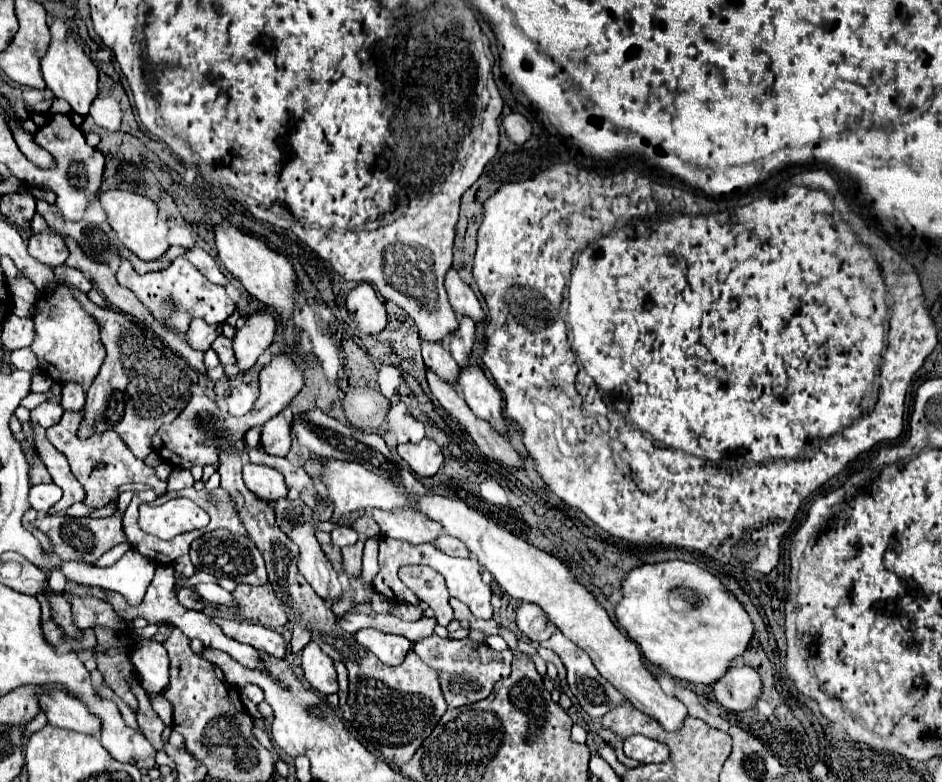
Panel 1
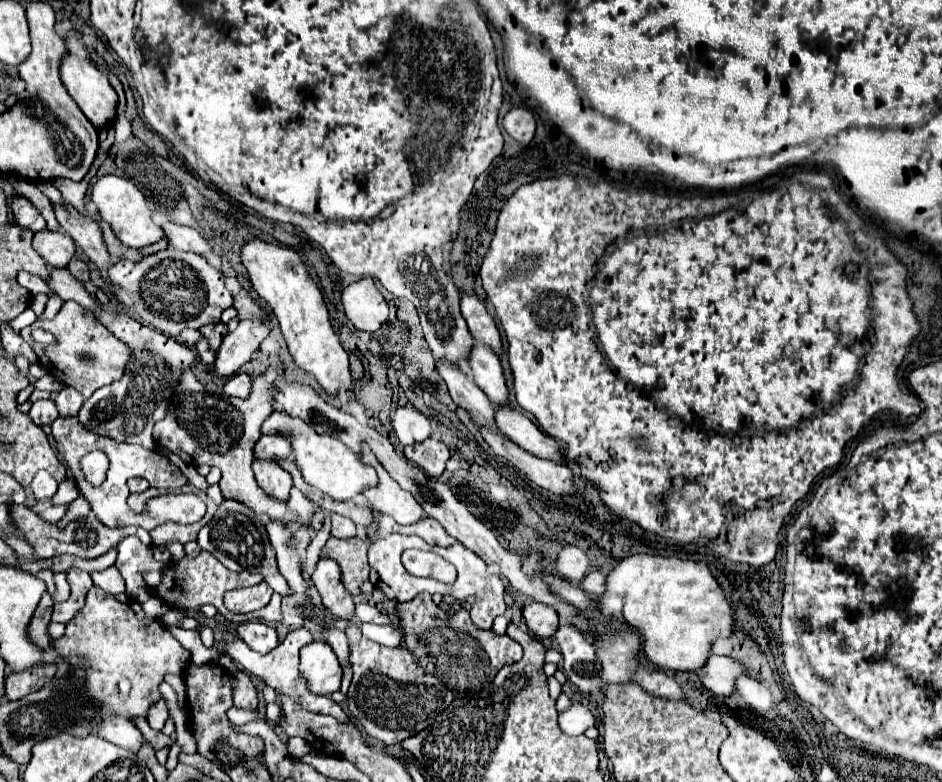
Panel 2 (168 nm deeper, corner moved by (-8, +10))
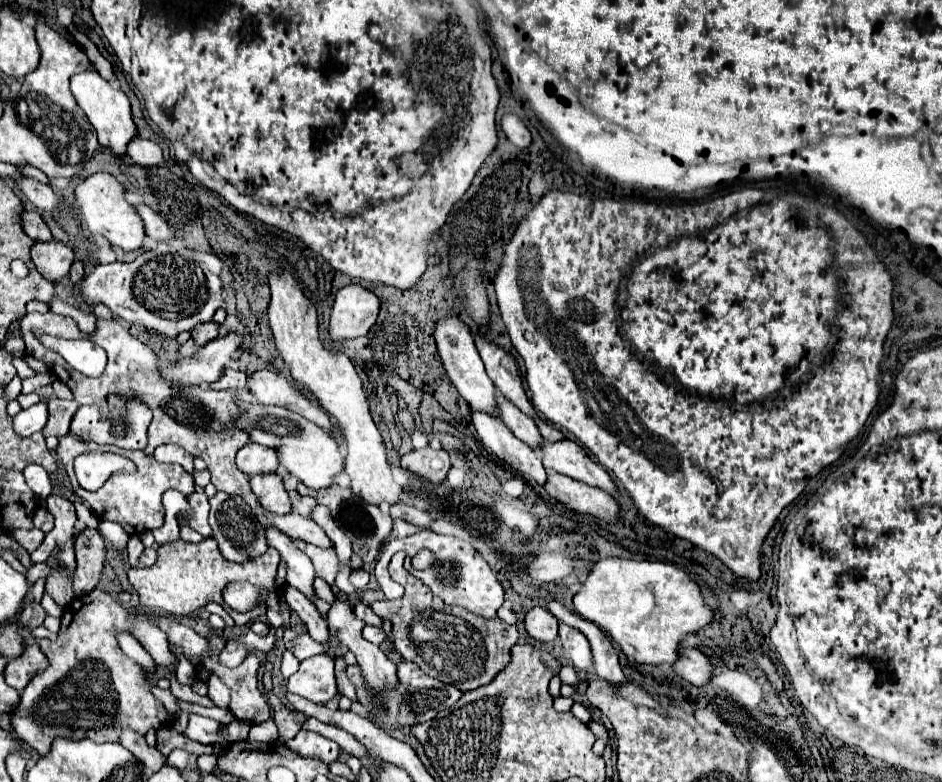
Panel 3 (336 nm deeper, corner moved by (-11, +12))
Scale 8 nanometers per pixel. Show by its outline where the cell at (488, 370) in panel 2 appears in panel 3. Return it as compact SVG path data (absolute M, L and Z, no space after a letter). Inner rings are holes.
M496 393L496 405L498 405L500 419L518 435L518 439L522 439L524 443L528 443L536 451L536 447L540 447L540 443L542 443L542 435L540 435L534 419L528 417L526 413L522 413L502 393Z

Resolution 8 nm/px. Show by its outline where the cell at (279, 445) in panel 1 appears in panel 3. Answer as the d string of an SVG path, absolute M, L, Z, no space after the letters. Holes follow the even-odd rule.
M248 443L242 447L236 455L236 465L240 471L246 475L256 475L256 473L272 473L278 469L278 453L270 447L262 447L258 443Z

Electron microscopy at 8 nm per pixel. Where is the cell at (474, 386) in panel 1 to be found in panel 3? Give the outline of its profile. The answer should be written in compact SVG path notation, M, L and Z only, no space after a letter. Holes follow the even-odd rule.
M570 439L544 441L540 445L540 453L546 469L554 469L556 473L564 473L576 481L584 481L614 495L614 483L610 475L598 463L594 463L578 443Z

